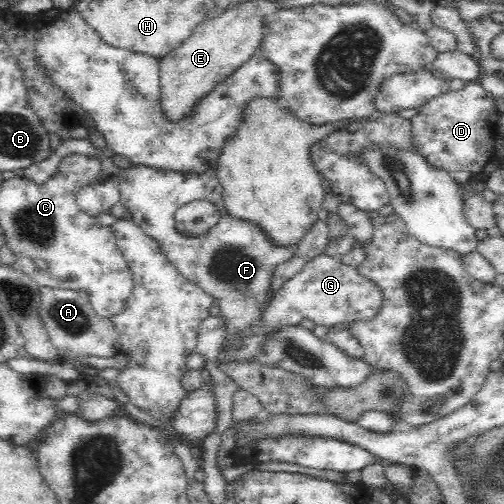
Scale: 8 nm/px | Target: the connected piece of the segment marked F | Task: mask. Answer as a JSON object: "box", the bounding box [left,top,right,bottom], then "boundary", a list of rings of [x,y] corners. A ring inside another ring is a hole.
{"box":[117,165,299,351],"boundary":[[[133,165],[119,171],[117,187],[120,189],[119,202],[126,208],[125,212],[131,214],[131,221],[157,244],[177,272],[216,302],[226,329],[223,350],[240,351],[245,344],[245,333],[263,322],[273,296],[270,290],[276,268],[296,256],[299,245],[282,245],[274,241],[260,225],[230,215],[215,169],[176,171]],[[198,199],[212,201],[218,207],[221,219],[200,236],[186,236],[176,229],[175,212],[187,202]]]}

